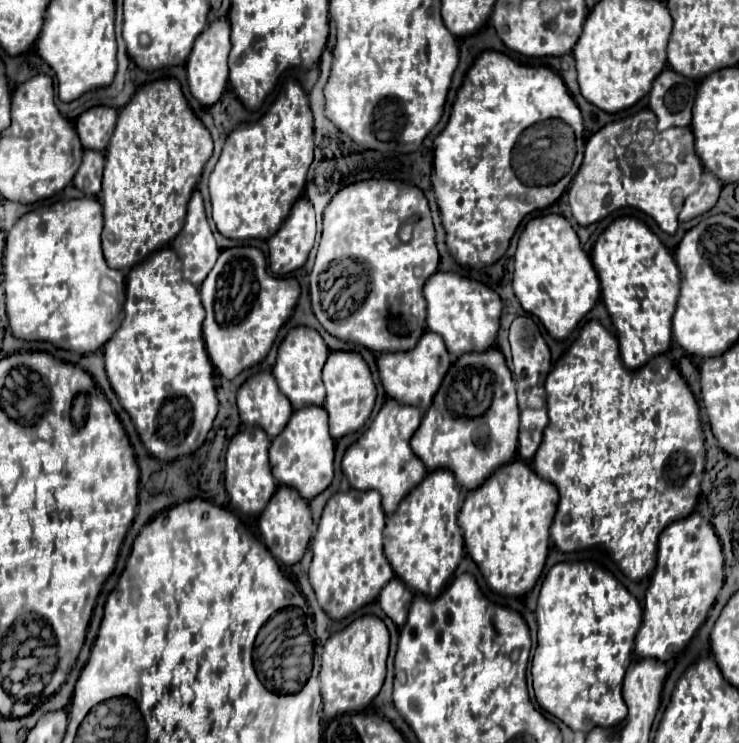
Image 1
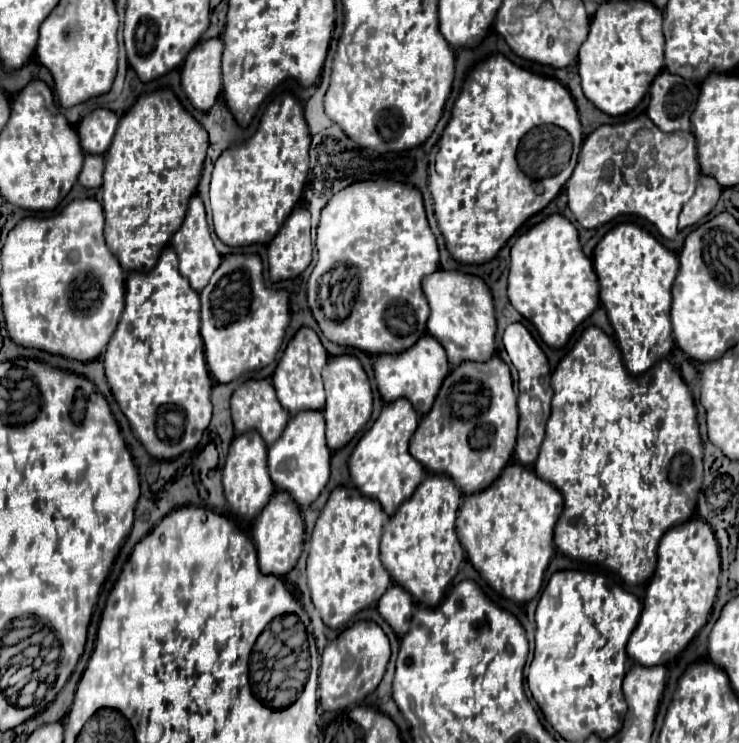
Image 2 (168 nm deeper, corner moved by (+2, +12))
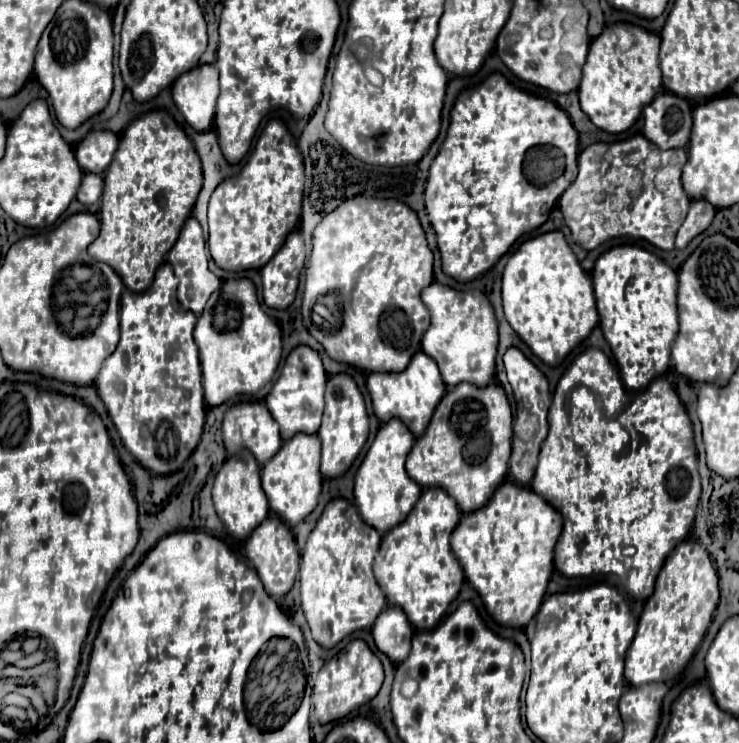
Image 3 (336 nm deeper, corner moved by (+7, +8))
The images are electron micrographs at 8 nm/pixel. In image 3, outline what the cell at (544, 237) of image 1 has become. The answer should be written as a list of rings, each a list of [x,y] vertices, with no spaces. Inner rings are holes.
[[[560,230],[522,242],[508,258],[502,276],[502,302],[510,326],[550,366],[558,366],[598,324],[592,278],[582,270]]]

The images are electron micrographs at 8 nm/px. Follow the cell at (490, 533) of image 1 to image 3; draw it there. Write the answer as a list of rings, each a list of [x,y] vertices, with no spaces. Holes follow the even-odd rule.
[[[504,482],[484,508],[478,508],[476,512],[468,512],[460,518],[460,524],[452,532],[452,550],[456,552],[462,570],[466,564],[464,574],[468,582],[478,590],[488,612],[494,616],[496,622],[520,628],[534,618],[546,594],[546,586],[552,574],[554,544],[560,532],[562,532],[560,512],[556,512],[556,508],[552,508],[534,490],[528,490],[514,482]]]

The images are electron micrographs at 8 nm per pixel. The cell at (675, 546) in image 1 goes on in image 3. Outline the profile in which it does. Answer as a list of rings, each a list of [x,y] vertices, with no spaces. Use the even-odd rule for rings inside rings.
[[[686,538],[668,554],[668,558],[656,578],[654,594],[644,604],[644,610],[638,620],[636,636],[626,652],[624,678],[632,686],[640,686],[640,684],[648,684],[648,682],[666,682],[666,680],[674,678],[678,672],[682,672],[684,666],[688,664],[688,660],[692,658],[694,650],[702,642],[704,632],[710,626],[712,612],[714,612],[716,604],[718,604],[718,574],[710,560],[710,554],[700,544],[700,540]]]

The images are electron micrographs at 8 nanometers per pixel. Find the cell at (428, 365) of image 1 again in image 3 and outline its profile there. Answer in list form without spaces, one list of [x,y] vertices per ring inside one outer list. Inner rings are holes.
[[[416,352],[416,356],[412,356],[410,364],[402,372],[369,373],[366,386],[372,396],[372,404],[378,420],[388,422],[390,418],[396,416],[410,428],[414,436],[424,434],[424,428],[432,418],[432,412],[440,402],[440,396],[444,396],[446,392],[446,384],[440,376],[440,370],[436,368],[436,362],[424,352]]]

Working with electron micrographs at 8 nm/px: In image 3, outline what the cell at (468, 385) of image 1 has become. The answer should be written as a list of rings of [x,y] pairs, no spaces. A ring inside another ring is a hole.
[[[492,382],[484,388],[474,384],[452,386],[434,410],[426,432],[416,438],[406,472],[420,486],[440,486],[458,504],[462,512],[482,508],[492,492],[504,482],[512,442],[512,408],[504,386]]]

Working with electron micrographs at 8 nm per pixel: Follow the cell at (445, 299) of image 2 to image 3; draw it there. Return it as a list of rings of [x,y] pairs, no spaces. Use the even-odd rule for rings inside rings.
[[[434,280],[422,290],[422,302],[430,312],[430,328],[424,332],[422,350],[436,360],[442,380],[450,386],[458,382],[472,382],[476,386],[490,384],[496,368],[498,326],[488,298],[478,290],[460,292]]]

